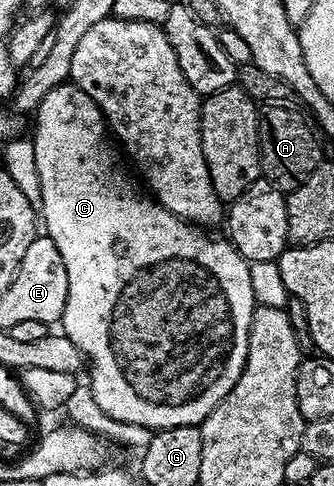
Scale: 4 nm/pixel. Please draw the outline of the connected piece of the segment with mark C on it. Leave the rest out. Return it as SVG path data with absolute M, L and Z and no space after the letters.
M70 83L68 86L49 90L42 104L35 109L33 119L35 119L33 141L43 199L41 218L47 223L46 235L50 236L57 250L61 250L61 258L65 261L65 270L69 274L69 294L63 311L61 332L83 351L84 357L89 361L89 372L91 368L89 385L93 398L109 418L119 419L123 423L133 423L135 426L202 425L204 416L210 414L227 397L229 390L233 390L237 378L241 378L241 370L247 361L249 326L253 322L253 314L257 307L251 281L251 264L231 245L230 240L222 235L210 236L207 233L210 231L204 230L200 225L188 224L179 216L172 216L169 210L159 207L158 200L148 198L146 195L143 197L131 185L126 170L115 161L115 152L107 145L109 129L106 120L101 118L96 104L93 104L88 96L84 96L83 91L75 84Z

